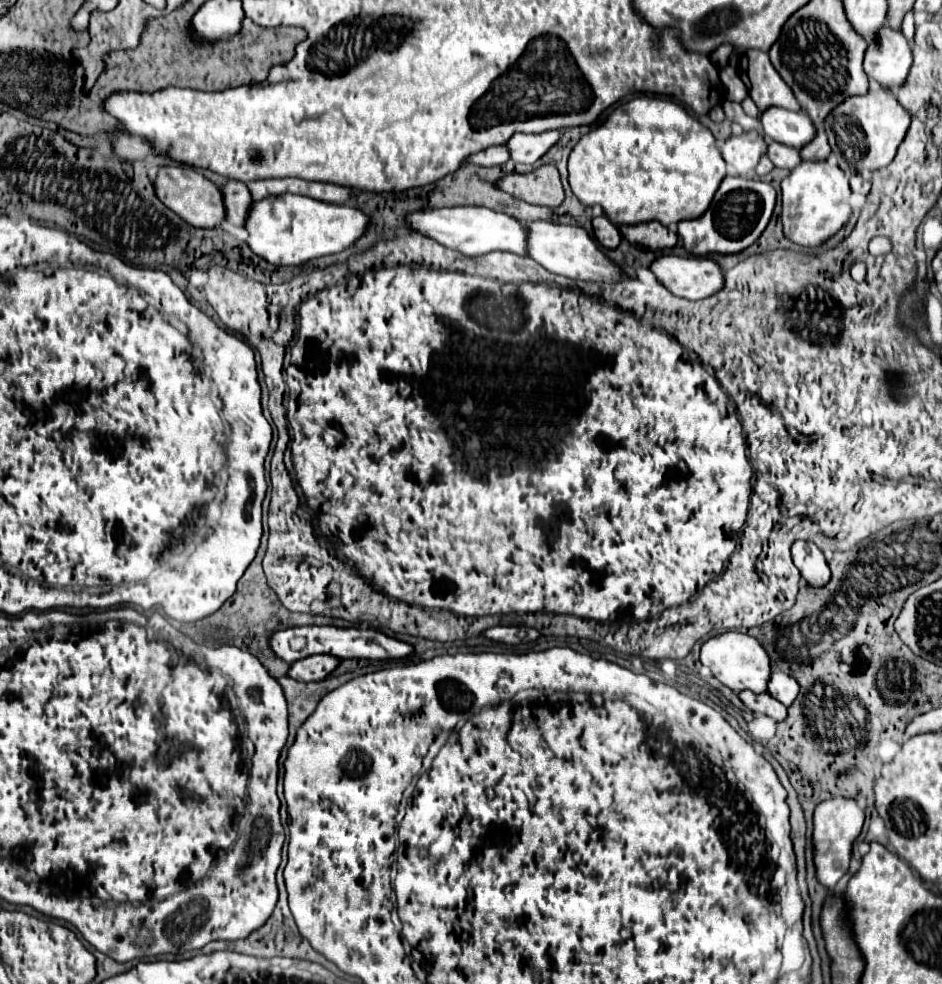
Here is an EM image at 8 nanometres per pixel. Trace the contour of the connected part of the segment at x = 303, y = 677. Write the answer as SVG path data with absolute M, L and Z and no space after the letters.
M314 655L302 661L296 661L294 665L290 665L288 675L296 681L320 681L324 677L328 677L336 665L340 663L340 659L330 657L330 655Z

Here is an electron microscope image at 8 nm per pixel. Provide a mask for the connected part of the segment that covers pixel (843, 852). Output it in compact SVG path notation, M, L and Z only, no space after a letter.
M834 797L828 801L822 801L814 811L814 863L818 869L818 881L828 887L832 893L838 879L848 871L850 855L852 855L852 843L860 835L864 825L864 811L856 805L850 797Z

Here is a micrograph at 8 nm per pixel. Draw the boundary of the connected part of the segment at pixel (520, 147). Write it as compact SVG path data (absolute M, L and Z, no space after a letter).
M546 131L540 135L524 135L524 133L516 133L510 143L510 155L512 161L516 163L536 163L554 143L560 141L560 137L564 135L564 131Z

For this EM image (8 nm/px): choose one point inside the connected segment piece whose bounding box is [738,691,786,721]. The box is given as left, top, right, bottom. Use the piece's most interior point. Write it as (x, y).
(763, 703)

